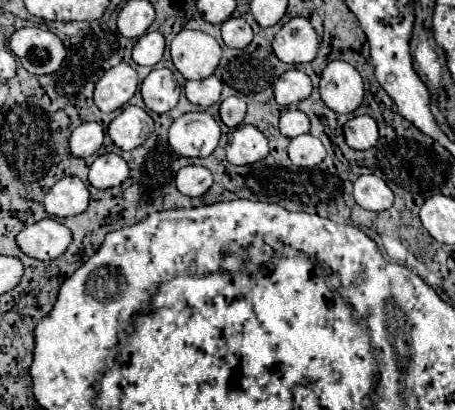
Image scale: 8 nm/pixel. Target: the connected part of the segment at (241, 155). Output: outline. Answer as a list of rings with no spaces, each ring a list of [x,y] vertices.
[[[249,124],[239,126],[231,134],[225,150],[227,150],[227,160],[237,166],[253,164],[257,160],[267,158],[267,154],[269,154],[267,138],[255,126],[249,126]]]

